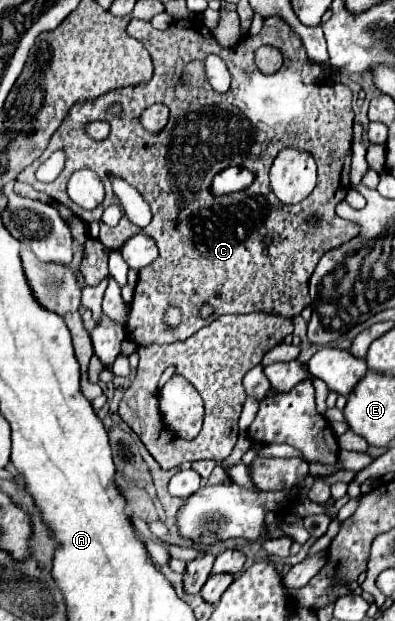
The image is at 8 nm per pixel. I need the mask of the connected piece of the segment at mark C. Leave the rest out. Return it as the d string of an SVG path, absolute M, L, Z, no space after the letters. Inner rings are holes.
M279 16L265 18L263 30L257 36L239 40L237 48L219 46L211 30L199 20L179 20L161 32L155 30L151 22L131 18L127 34L141 40L149 50L155 62L153 80L145 86L111 90L93 102L77 102L53 134L43 156L27 166L17 180L69 206L81 220L99 222L99 240L109 250L121 250L123 244L139 232L155 238L159 258L151 264L151 270L139 272L131 318L125 328L139 346L187 340L223 314L263 312L283 318L299 316L311 302L307 282L319 258L359 234L357 224L335 214L335 206L343 200L343 196L337 194L349 186L341 184L341 176L345 166L349 170L351 164L355 120L351 90L341 82L329 80L313 60L307 58L305 62L303 42ZM265 44L277 46L285 56L283 68L271 76L261 74L253 64L255 50ZM207 54L221 56L231 72L231 88L225 94L215 92L207 82L203 66ZM113 102L123 106L123 116L111 118L109 138L97 142L83 136L83 122L107 120L107 108ZM153 102L163 102L171 110L171 118L159 134L151 134L139 126L139 114ZM293 146L313 154L319 176L315 192L311 192L305 202L285 206L269 186L269 166L279 150ZM57 150L63 150L67 156L61 176L51 184L37 182L35 170ZM227 166L245 166L255 174L255 180L241 192L213 196L209 190L211 178ZM79 168L91 168L105 184L105 200L95 210L83 210L67 196L67 180ZM107 172L121 176L147 200L153 212L149 226L139 228L131 224L127 216L123 216L115 228L101 222L103 210L119 204L113 190L107 190ZM267 236L271 238L269 244L265 244ZM265 248L269 252L267 258L263 256ZM205 304L213 308L213 314L203 320L201 308ZM169 308L181 310L181 324L177 328L165 324Z

